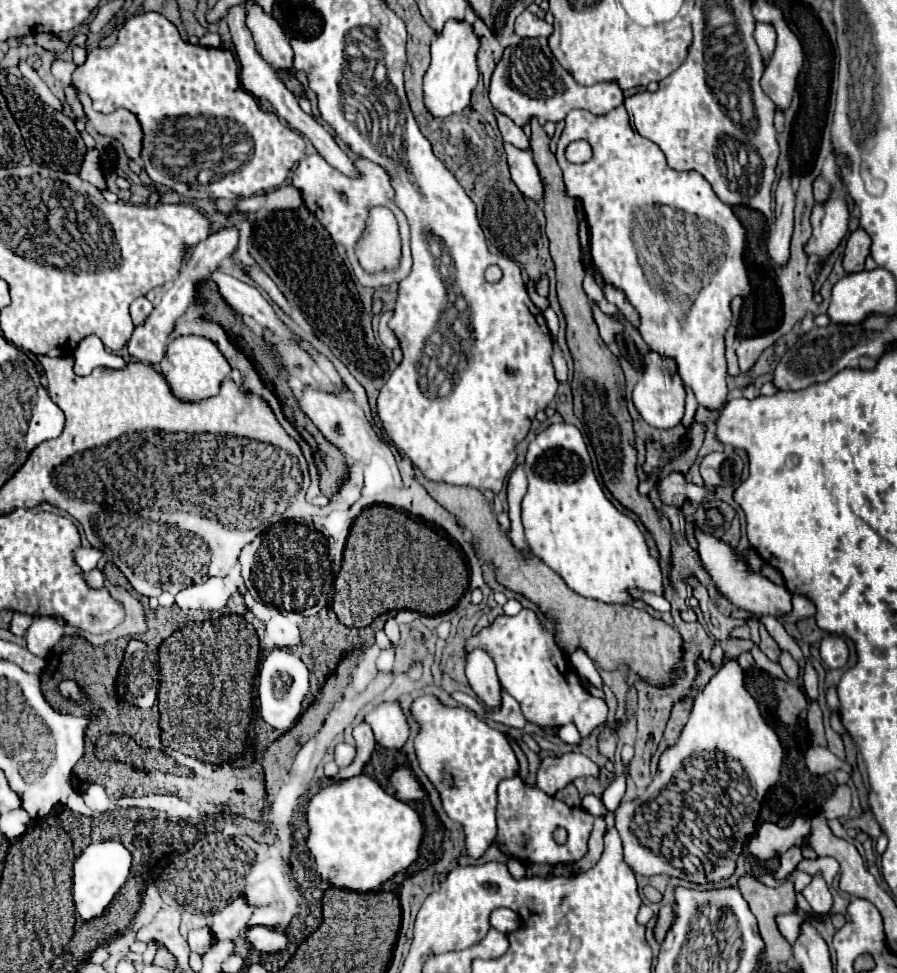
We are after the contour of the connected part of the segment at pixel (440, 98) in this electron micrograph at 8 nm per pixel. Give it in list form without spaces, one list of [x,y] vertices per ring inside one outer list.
[[[448,20],[448,24],[444,24],[442,32],[432,42],[432,64],[424,76],[424,100],[432,116],[446,118],[462,112],[470,104],[470,94],[478,82],[478,48],[480,38],[466,20]]]

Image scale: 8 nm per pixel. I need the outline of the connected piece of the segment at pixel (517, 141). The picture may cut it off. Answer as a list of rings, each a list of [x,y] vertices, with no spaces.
[[[494,110],[494,116],[496,116],[496,122],[498,122],[498,130],[502,134],[502,138],[510,144],[514,144],[516,148],[524,148],[528,150],[530,144],[528,144],[528,136],[524,134],[524,130],[516,124],[512,124],[512,120],[508,120],[508,116],[504,116],[502,112],[496,112]]]

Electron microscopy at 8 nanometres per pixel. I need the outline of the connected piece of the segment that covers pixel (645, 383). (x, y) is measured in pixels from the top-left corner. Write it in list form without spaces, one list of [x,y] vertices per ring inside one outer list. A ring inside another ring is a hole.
[[[652,350],[644,356],[644,360],[646,360],[646,370],[638,380],[638,384],[634,386],[632,402],[640,412],[640,416],[650,426],[674,428],[684,416],[684,402],[686,402],[686,390],[680,374],[676,372],[676,364],[672,360],[668,362],[668,358],[662,358],[658,352],[652,352]]]

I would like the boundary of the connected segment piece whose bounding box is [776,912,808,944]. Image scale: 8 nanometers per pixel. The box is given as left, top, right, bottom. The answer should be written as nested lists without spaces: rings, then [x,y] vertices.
[[[780,914],[776,916],[776,924],[780,928],[780,934],[784,936],[784,940],[788,940],[788,944],[794,944],[794,940],[798,938],[798,932],[800,932],[800,924],[806,922],[808,918],[804,914]]]

